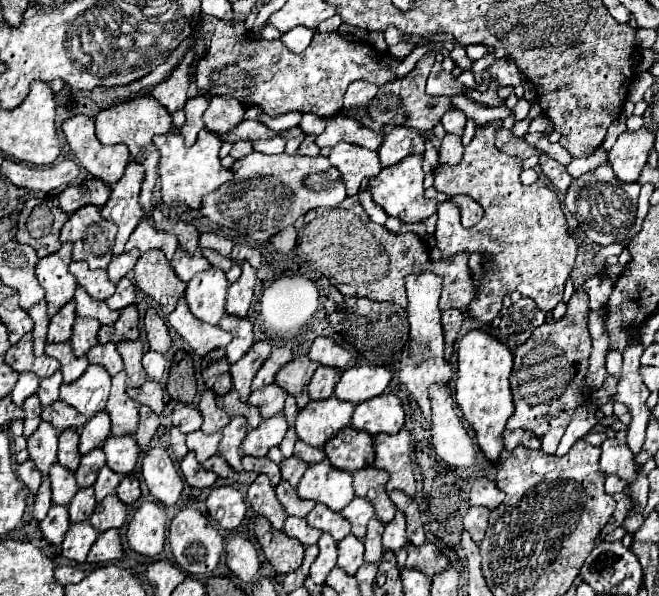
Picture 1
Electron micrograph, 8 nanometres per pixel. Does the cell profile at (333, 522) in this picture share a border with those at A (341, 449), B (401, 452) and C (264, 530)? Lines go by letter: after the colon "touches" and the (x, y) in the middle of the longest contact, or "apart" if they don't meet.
A: apart
B: apart
C: apart

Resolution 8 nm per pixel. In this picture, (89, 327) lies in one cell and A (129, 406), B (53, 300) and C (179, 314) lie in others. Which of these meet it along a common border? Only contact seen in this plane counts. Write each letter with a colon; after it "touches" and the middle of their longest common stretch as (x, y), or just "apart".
A: apart
B: apart
C: apart

